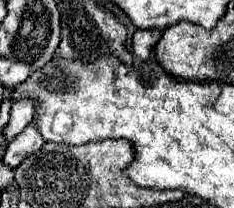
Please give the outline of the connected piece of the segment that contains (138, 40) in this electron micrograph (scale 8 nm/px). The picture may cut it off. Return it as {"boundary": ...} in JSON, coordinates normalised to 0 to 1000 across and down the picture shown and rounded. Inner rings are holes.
{"boundary":[[[637,139],[637,149],[577,149],[568,159],[568,255],[594,274],[594,284],[637,284],[645,274],[645,245],[662,226],[662,207],[688,188],[697,149],[679,139]]]}

